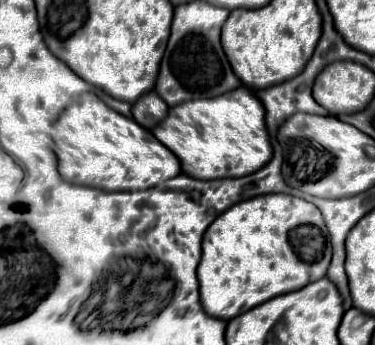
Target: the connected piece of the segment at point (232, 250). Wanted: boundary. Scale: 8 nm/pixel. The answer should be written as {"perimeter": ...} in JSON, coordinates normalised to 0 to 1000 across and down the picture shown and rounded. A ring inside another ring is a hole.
{"perimeter":[[[709,562],[672,574],[672,586],[651,580],[587,620],[544,678],[539,754],[528,765],[533,870],[560,916],[619,928],[731,858],[800,841],[832,812],[869,800],[880,754],[875,667],[859,614],[837,591],[768,562]],[[816,672],[848,672],[859,690]],[[789,696],[832,696],[832,736],[789,719]]]}

